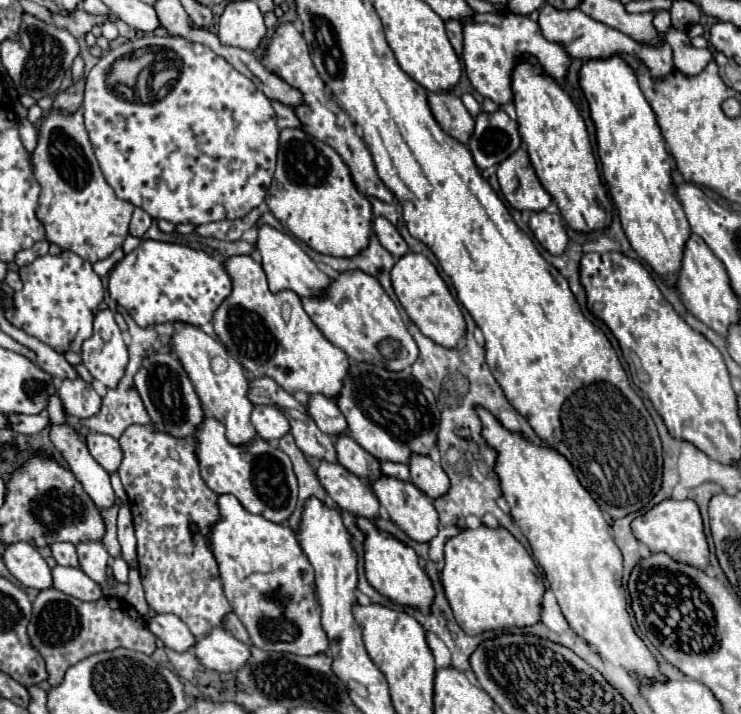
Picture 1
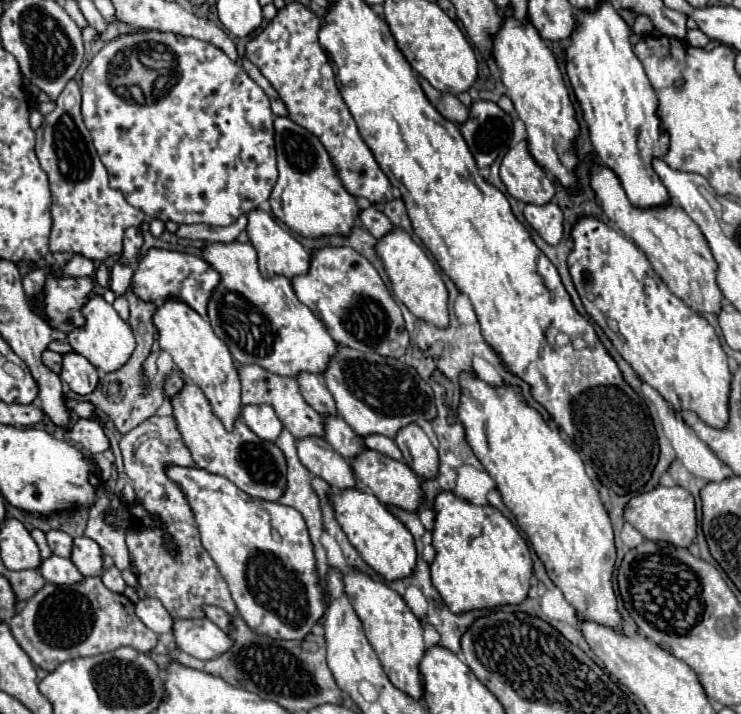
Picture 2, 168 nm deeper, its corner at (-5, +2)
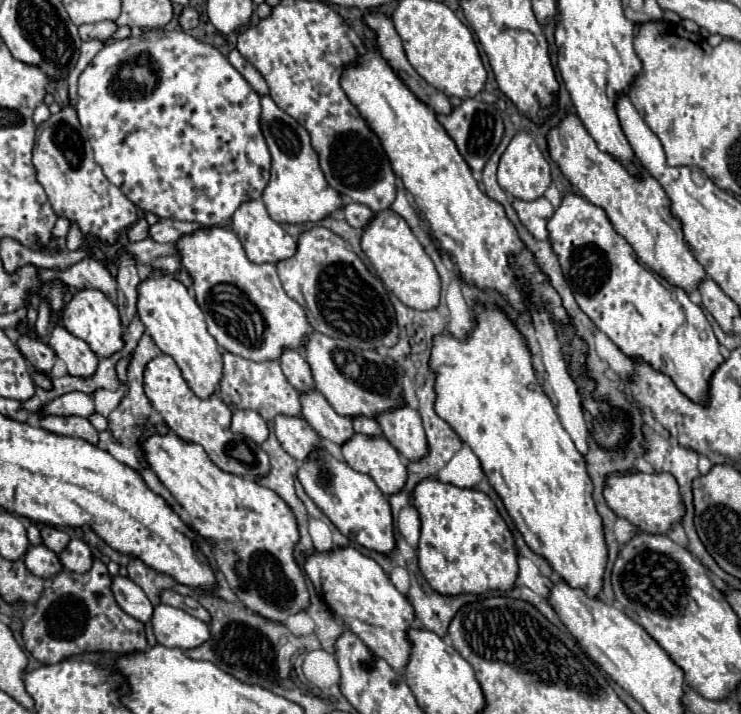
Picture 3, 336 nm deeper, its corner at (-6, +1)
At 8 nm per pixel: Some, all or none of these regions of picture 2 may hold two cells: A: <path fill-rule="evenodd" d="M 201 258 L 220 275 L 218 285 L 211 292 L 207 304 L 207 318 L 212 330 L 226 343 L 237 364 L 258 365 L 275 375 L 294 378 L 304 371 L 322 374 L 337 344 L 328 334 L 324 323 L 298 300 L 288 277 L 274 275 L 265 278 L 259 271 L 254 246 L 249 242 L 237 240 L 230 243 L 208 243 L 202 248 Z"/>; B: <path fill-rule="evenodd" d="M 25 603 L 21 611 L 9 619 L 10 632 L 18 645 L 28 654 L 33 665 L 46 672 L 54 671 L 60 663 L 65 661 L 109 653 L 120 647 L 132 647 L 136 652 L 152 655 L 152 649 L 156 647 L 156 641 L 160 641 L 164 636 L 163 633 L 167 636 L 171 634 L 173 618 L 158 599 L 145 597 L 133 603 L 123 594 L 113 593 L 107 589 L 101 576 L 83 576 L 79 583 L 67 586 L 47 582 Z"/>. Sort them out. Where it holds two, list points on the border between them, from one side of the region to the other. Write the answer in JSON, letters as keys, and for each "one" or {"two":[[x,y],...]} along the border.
{"A":"one","B":{"two":[[135,603],[133,605],[134,613],[160,637]]}}

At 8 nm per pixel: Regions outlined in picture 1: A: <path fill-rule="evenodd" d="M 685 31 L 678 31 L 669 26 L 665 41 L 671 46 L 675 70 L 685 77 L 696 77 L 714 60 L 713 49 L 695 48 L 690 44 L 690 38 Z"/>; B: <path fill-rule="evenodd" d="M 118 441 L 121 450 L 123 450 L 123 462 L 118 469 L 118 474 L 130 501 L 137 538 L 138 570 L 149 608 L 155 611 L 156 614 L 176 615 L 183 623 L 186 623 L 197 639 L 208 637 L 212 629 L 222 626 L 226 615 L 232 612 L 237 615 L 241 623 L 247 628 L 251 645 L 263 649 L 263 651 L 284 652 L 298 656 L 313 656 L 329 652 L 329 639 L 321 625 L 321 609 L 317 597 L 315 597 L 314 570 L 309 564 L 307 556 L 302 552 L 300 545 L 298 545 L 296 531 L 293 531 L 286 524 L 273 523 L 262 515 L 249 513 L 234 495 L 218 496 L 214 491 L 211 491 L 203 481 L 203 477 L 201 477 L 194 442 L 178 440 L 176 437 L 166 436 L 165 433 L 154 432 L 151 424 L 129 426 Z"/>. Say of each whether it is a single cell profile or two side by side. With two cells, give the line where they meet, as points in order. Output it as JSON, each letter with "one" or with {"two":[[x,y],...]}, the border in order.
{"A":"one","B":{"two":[[218,496],[216,503],[220,518],[210,528],[208,540],[232,611]]}}

